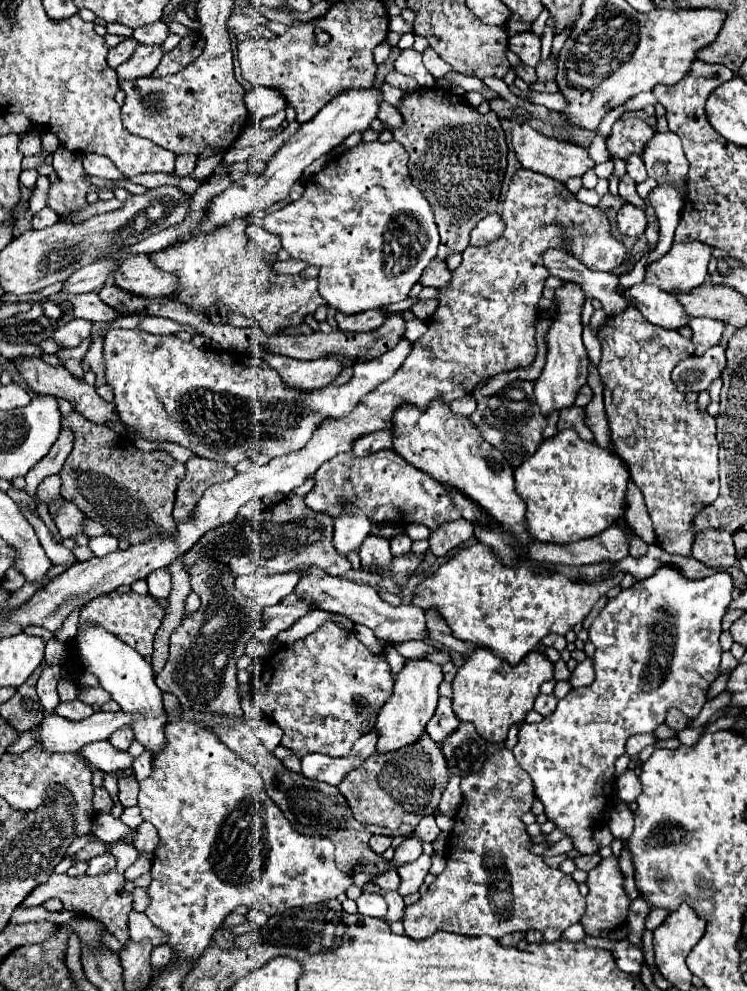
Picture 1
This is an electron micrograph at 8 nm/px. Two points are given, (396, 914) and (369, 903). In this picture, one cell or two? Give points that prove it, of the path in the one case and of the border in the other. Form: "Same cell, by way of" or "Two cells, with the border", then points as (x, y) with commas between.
Two cells, with the border (380, 893), (383, 895), (383, 898), (385, 899), (385, 902), (388, 906), (388, 914), (386, 920)

